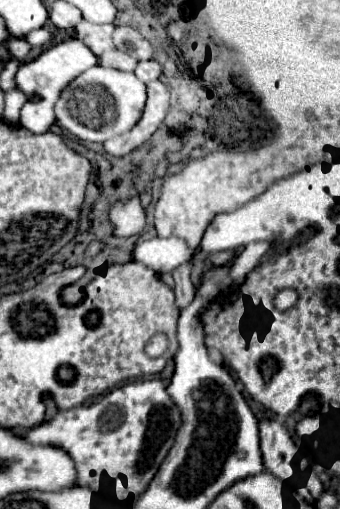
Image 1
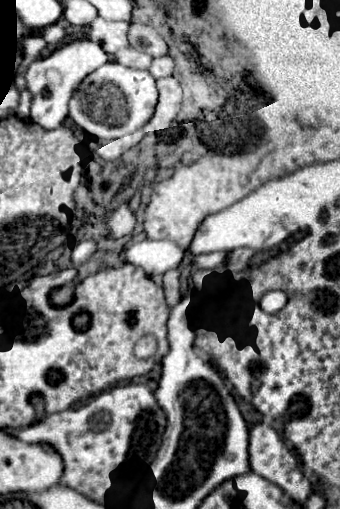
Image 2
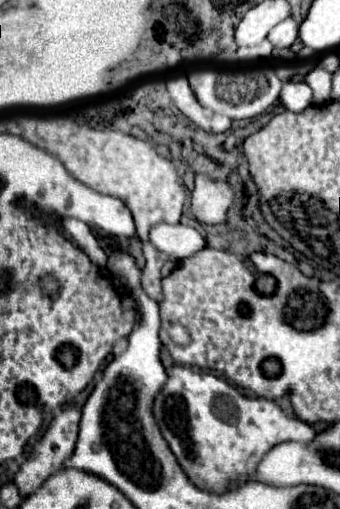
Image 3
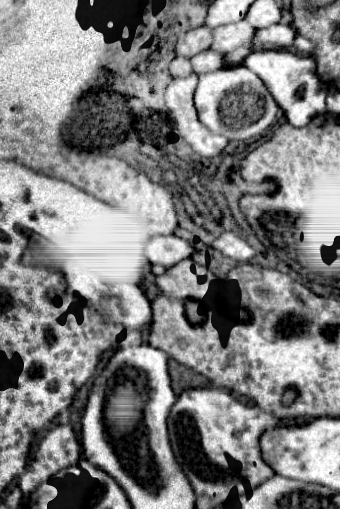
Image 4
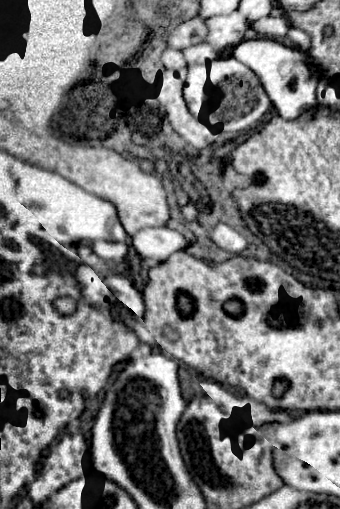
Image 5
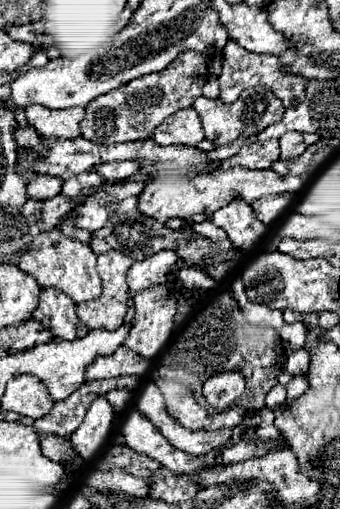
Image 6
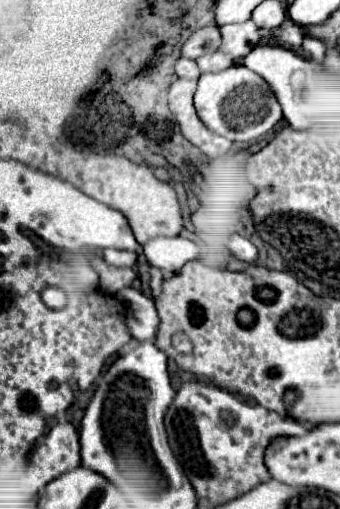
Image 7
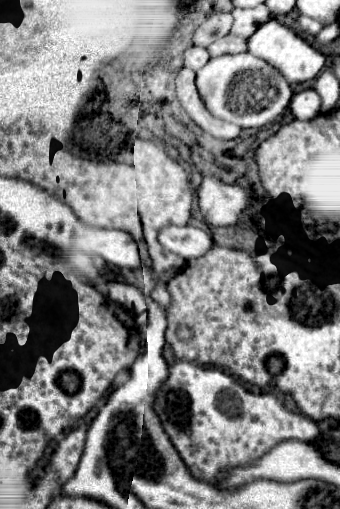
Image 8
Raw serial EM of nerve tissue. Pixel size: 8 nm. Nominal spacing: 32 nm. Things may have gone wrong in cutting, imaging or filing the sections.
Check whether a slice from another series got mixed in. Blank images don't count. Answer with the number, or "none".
6

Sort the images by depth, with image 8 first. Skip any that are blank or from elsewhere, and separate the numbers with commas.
8, 3, 1, 2, 7, 5, 4

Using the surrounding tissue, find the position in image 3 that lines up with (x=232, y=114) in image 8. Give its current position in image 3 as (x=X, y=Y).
(x=224, y=104)

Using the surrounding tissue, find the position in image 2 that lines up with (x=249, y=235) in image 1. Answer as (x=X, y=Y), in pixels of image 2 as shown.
(x=237, y=238)

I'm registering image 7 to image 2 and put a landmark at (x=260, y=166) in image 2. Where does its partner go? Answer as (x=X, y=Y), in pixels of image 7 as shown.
(x=67, y=163)

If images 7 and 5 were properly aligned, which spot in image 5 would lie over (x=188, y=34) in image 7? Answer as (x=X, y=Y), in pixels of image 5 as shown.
(x=177, y=25)

